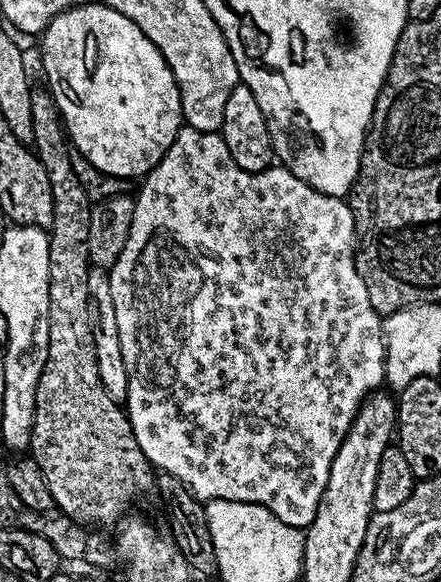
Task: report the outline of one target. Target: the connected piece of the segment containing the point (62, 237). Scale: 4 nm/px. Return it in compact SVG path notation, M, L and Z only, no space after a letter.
M36 87L31 94L33 114L33 151L45 166L53 190L53 222L49 229L49 348L41 378L37 382L37 402L33 414L30 459L35 461L44 482L53 494L55 508L71 520L88 526L114 525L128 511L131 500L156 487L157 476L145 458L131 429L126 411L105 394L101 374L97 374L97 350L93 327L93 305L87 294L87 273L92 267L89 254L89 218L93 201L85 194L85 186L73 174L73 145L63 126L63 118L55 99L46 87Z

